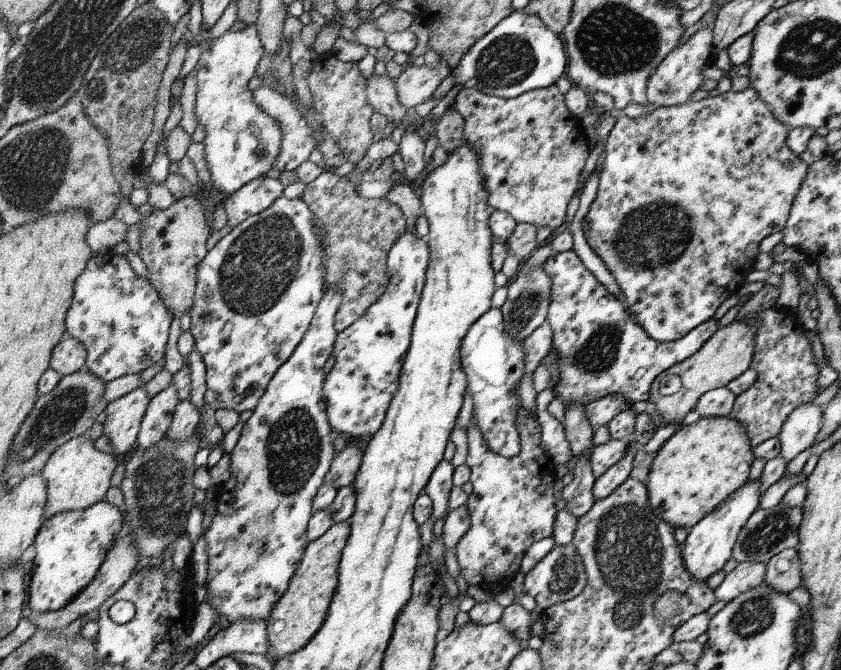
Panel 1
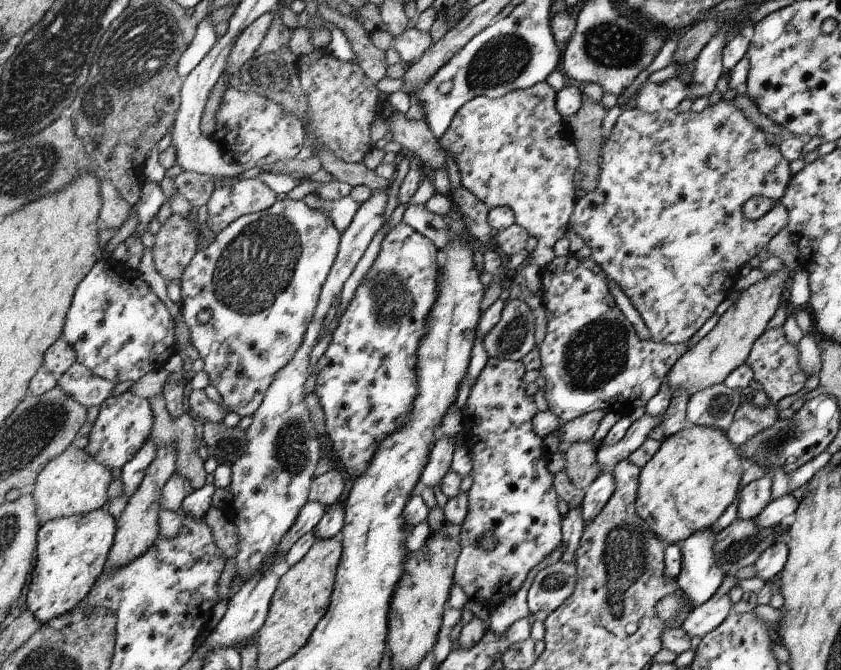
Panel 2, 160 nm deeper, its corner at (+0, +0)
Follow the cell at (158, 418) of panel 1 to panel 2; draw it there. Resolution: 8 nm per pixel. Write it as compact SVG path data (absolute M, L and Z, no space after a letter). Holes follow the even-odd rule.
M148 439L145 442L145 446L134 455L134 458L129 463L126 463L122 472L118 473L124 483L124 492L127 497L131 497L138 490L147 468L156 458L156 455L156 448L151 439Z

